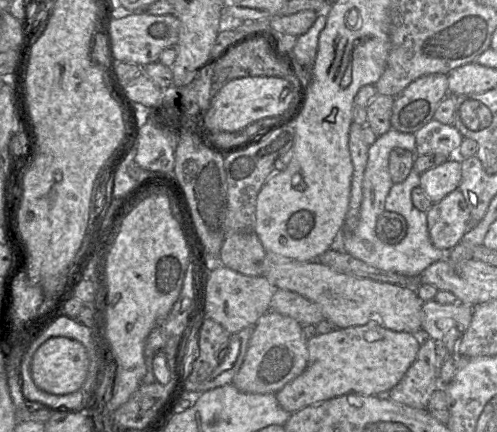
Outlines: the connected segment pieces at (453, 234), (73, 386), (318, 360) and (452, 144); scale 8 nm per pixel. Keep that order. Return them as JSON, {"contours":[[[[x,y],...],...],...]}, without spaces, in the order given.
{"contours":[[[[455,189],[439,202],[433,203],[426,213],[433,245],[443,251],[450,251],[466,233],[470,220],[463,193]]],[[[59,336],[48,339],[37,349],[32,358],[31,374],[39,389],[54,395],[66,395],[82,387],[88,367],[89,357],[85,347],[74,339]]],[[[374,320],[364,325],[317,334],[308,339],[308,364],[304,371],[275,393],[280,406],[290,412],[349,393],[376,395],[390,391],[415,361],[422,340],[419,334],[394,331]]],[[[432,118],[415,133],[416,155],[445,154],[455,156],[463,140],[454,125],[446,125]]]]}

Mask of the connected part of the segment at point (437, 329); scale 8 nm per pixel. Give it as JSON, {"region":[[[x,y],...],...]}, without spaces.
{"region":[[[429,300],[422,303],[422,333],[426,338],[436,341],[441,340],[444,335],[457,323],[457,314],[461,302],[452,304],[440,304]]]}

